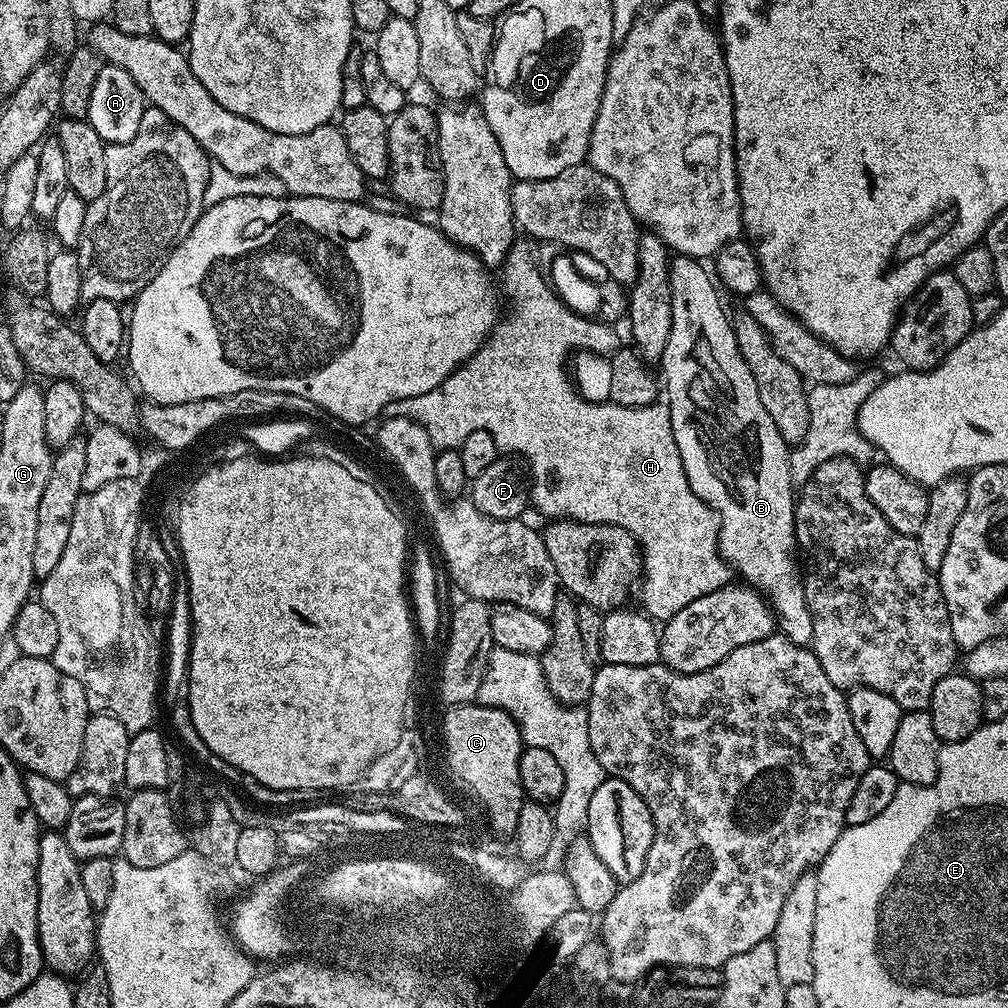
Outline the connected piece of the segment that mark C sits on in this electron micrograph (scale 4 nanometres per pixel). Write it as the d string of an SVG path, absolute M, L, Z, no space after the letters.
M474 702L469 707L456 705L458 710L448 714L447 733L448 741L445 742L451 749L452 764L455 764L456 771L470 781L471 795L480 799L482 807L488 811L488 820L492 823L491 831L500 838L515 837L518 830L518 813L522 811L525 802L524 787L520 777L520 756L526 747L523 738L520 736L520 725L510 714L506 714L497 708L491 708L485 704Z

